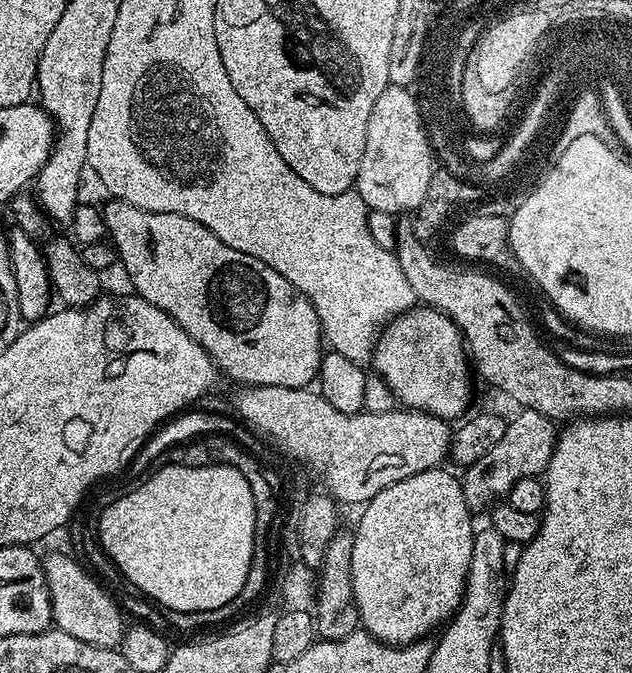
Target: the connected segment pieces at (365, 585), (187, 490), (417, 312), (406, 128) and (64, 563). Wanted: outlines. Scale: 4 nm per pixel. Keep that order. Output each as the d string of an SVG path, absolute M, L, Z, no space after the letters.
M443 467L431 468L422 474L402 478L402 482L394 482L394 486L386 486L386 490L363 505L361 512L364 513L354 527L354 602L358 606L363 631L384 644L413 644L415 640L431 637L432 631L435 633L456 615L464 597L470 550L474 547L474 512L464 497L463 483L444 471Z
M165 463L149 480L141 482L137 488L132 488L128 493L120 494L113 504L105 507L100 513L100 532L98 539L105 554L113 561L117 573L123 575L134 587L137 588L141 597L155 602L161 609L169 608L178 612L198 612L216 610L226 606L232 599L239 595L242 586L246 582L246 574L250 574L250 562L254 550L254 534L258 530L256 518L256 503L254 494L250 494L250 482L234 466L229 464L213 464L206 466L174 466Z
M409 308L388 321L372 347L370 364L376 367L375 375L383 380L399 403L400 400L404 403L401 405L405 409L428 412L452 422L455 416L465 415L463 412L472 400L473 373L464 335L458 325L437 308Z
M389 86L382 90L378 102L374 102L374 110L370 110L366 150L362 150L362 166L358 166L355 195L360 196L373 212L411 213L419 208L430 190L434 171L432 160L434 164L430 132L420 117L415 95L406 88Z
M56 552L48 557L45 555L42 563L50 590L53 625L82 642L90 642L90 646L119 649L126 627L125 613L122 608L120 613L111 594L103 588L104 584L83 563L80 565L78 561L71 560L64 552Z

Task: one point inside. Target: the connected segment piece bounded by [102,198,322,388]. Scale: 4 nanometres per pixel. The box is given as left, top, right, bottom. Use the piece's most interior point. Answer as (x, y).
(259, 329)

